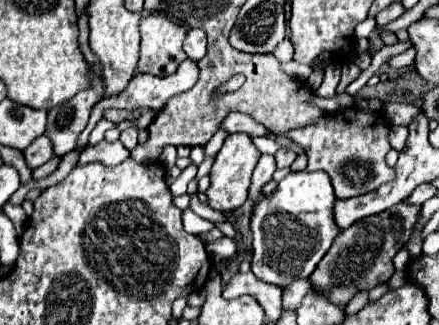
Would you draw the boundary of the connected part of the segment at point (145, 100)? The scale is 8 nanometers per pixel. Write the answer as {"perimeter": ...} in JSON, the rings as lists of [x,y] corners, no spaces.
{"perimeter":[[[186,59],[184,63],[178,65],[178,71],[176,71],[176,73],[166,75],[166,77],[152,77],[152,75],[148,75],[148,73],[138,73],[138,75],[134,75],[132,81],[128,83],[128,87],[126,87],[124,91],[120,91],[120,93],[116,93],[116,95],[110,97],[102,98],[93,107],[88,125],[86,125],[86,129],[82,131],[82,135],[80,135],[80,139],[78,139],[78,147],[84,147],[84,145],[86,145],[86,141],[88,141],[90,133],[92,133],[92,129],[94,129],[98,121],[103,118],[103,112],[106,109],[130,109],[130,111],[132,111],[132,109],[160,109],[160,107],[164,107],[164,103],[166,103],[170,97],[192,89],[192,87],[196,85],[196,81],[198,81],[198,73],[200,73],[198,63],[192,61],[192,59]]]}

